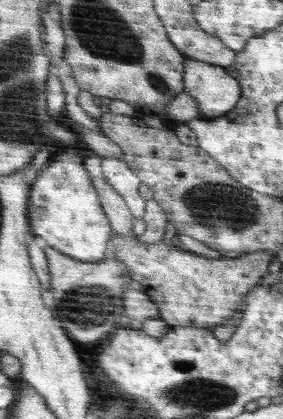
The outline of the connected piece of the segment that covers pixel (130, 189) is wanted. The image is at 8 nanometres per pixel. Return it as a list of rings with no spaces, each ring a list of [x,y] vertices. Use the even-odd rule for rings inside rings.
[[[102,157],[102,175],[123,198],[135,220],[145,214],[145,200],[138,194],[140,178],[131,170],[124,159]]]

